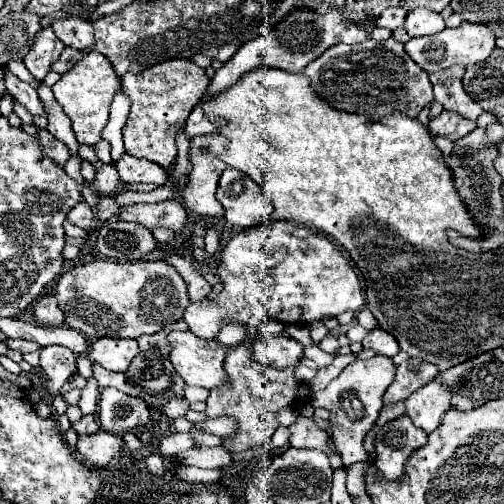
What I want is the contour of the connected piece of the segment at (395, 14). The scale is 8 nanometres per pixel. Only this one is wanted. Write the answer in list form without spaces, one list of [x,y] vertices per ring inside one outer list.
[[[385,10],[385,12],[375,20],[375,26],[377,26],[377,28],[395,30],[395,28],[403,26],[403,22],[405,22],[405,12],[403,12],[403,10]]]

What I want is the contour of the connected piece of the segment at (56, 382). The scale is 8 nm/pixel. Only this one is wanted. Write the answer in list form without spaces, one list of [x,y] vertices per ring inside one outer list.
[[[45,346],[41,348],[41,368],[47,374],[47,392],[55,398],[67,378],[75,374],[75,356],[69,348]]]

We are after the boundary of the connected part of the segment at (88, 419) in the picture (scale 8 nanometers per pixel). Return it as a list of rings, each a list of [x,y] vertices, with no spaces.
[[[83,416],[79,422],[73,424],[73,428],[75,428],[75,432],[79,436],[83,436],[83,434],[97,434],[99,422],[95,420],[95,416]]]

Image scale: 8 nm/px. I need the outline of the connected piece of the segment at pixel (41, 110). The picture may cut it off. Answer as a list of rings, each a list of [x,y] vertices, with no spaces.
[[[5,72],[5,88],[31,116],[45,116],[47,118],[47,110],[45,110],[43,102],[39,100],[37,90],[31,84],[25,84],[17,76],[13,76],[11,72]]]

